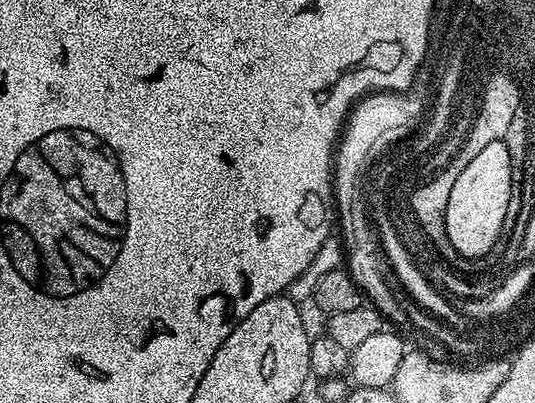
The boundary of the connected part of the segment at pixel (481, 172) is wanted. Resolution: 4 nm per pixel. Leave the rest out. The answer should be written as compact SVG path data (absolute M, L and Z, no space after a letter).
M504 140L492 142L481 151L458 174L458 180L450 194L448 235L451 244L456 244L460 252L484 252L488 248L491 238L496 237L496 227L502 219L506 198L511 192L511 158L510 150Z

